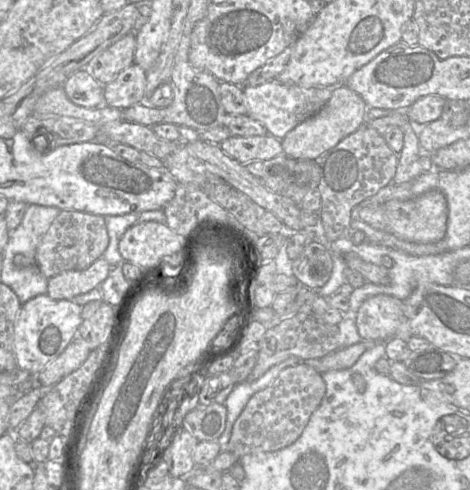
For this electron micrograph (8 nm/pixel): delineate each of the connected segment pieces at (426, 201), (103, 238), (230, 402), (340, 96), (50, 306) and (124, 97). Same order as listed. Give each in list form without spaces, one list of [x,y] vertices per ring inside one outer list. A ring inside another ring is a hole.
[[[431,190],[409,200],[395,199],[364,207],[359,212],[359,219],[375,229],[386,231],[406,241],[433,243],[441,240],[446,233],[448,207],[443,193]]]
[[[61,210],[39,242],[35,263],[47,278],[67,270],[83,270],[103,256],[108,244],[109,236],[104,216]]]
[[[272,366],[268,371],[266,371],[258,380],[248,383],[248,382],[241,382],[237,383],[235,388],[227,397],[224,405],[227,408],[227,419],[224,432],[217,440],[218,444],[220,445],[220,452],[225,450],[227,445],[226,443],[231,438],[233,426],[246,407],[249,400],[255,395],[255,390],[247,390],[248,387],[251,387],[257,384],[260,380],[262,380],[273,368]]]
[[[345,84],[335,86],[328,102],[316,114],[297,125],[281,139],[283,154],[294,159],[317,160],[364,125],[367,110],[368,106],[359,94]]]
[[[37,295],[23,303],[14,326],[13,348],[18,367],[37,375],[56,359],[76,336],[82,322],[82,307],[68,299]]]
[[[137,64],[122,70],[110,83],[103,86],[103,105],[124,110],[145,101],[146,71]]]

